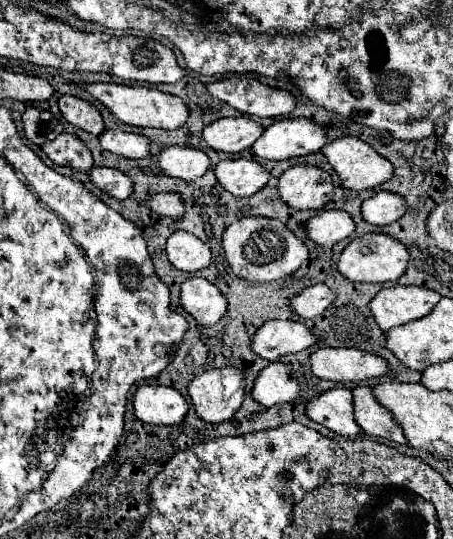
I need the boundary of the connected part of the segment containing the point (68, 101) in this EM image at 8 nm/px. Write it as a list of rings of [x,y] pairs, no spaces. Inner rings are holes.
[[[62,95],[58,99],[58,107],[60,107],[62,117],[78,129],[84,129],[92,135],[98,135],[104,129],[102,115],[88,101],[82,101],[82,99],[72,97],[72,95]]]

